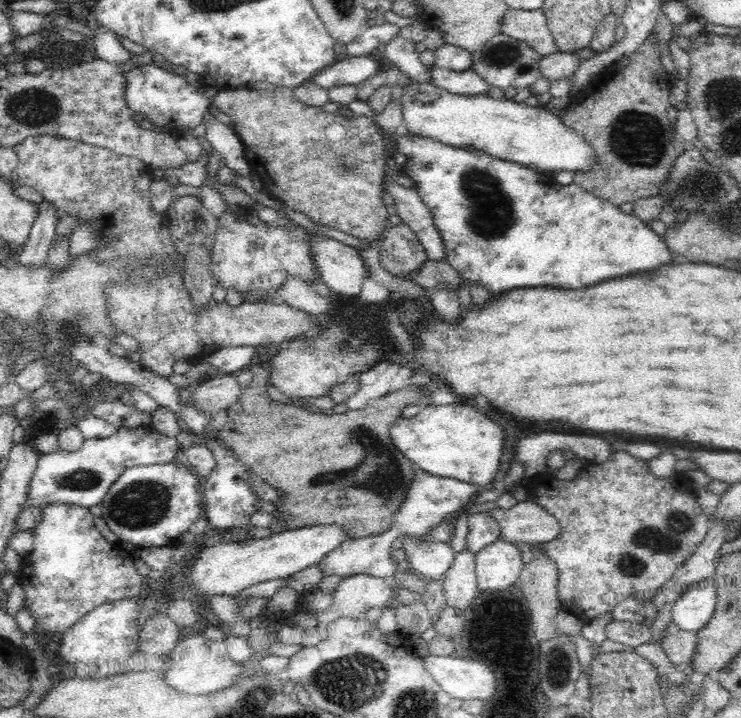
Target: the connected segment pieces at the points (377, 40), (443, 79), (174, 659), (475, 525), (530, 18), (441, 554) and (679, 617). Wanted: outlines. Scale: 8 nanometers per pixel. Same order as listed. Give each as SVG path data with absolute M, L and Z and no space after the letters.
M386 22L368 26L346 45L346 52L350 57L370 54L380 44L388 44L400 30L401 27Z
M432 65L429 71L431 72L431 83L452 94L486 94L492 87L485 78L479 76L471 68L462 72L456 72L455 70L443 69Z
M204 635L182 637L176 648L164 655L163 659L165 660L163 668L166 669L164 670L165 684L169 684L179 692L196 696L226 690L228 686L234 686L243 677L251 674L251 668L241 666L230 659L225 640L209 640Z
M486 511L467 516L468 533L465 549L477 553L499 538L500 526Z
M541 8L538 10L508 9L503 14L499 33L525 42L526 46L533 48L542 57L560 51L548 29L548 19Z
M405 536L399 544L406 553L405 560L408 561L410 571L427 580L443 580L455 559L456 553L452 551L450 543Z
M712 579L693 582L672 606L672 621L679 630L696 635L708 626L716 610L716 602L717 590Z

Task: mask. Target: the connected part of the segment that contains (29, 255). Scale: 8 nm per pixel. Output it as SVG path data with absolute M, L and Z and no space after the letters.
M43 200L38 216L31 226L29 238L19 254L20 265L42 266L46 262L48 248L55 234L56 217L52 203Z

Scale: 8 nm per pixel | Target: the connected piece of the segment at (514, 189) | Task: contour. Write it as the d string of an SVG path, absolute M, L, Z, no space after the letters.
M406 132L404 135L394 138L398 152L408 158L402 170L414 181L412 189L416 190L416 193L433 214L436 228L440 232L439 235L444 243L444 249L446 249L446 263L452 266L466 281L480 282L490 293L500 294L508 292L508 290L514 290L514 288L536 288L536 286L554 286L554 288L578 290L578 288L594 286L594 284L604 282L608 278L626 276L626 274L632 274L632 272L638 272L638 270L652 270L652 268L656 268L660 264L680 262L679 257L666 247L663 237L652 231L649 223L640 220L633 213L624 213L620 207L592 195L579 185L572 183L569 186L561 186L557 182L550 182L550 178L546 178L546 176L540 178L537 171L521 164L516 164L516 162L493 158L480 150L448 147L440 142L432 141L432 138L422 137L421 135L410 135L410 133Z

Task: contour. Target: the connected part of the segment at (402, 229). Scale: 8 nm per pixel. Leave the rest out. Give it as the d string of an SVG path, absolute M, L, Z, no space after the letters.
M406 223L389 226L380 245L382 265L400 278L409 279L428 260L418 235Z

